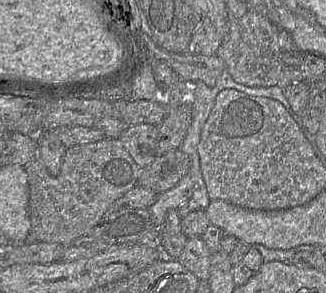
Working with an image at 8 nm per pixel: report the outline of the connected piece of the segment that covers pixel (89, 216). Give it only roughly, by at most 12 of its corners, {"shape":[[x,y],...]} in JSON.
{"shape":[[119,139],[66,150],[60,174],[26,167],[25,244],[91,234],[137,185]]}

